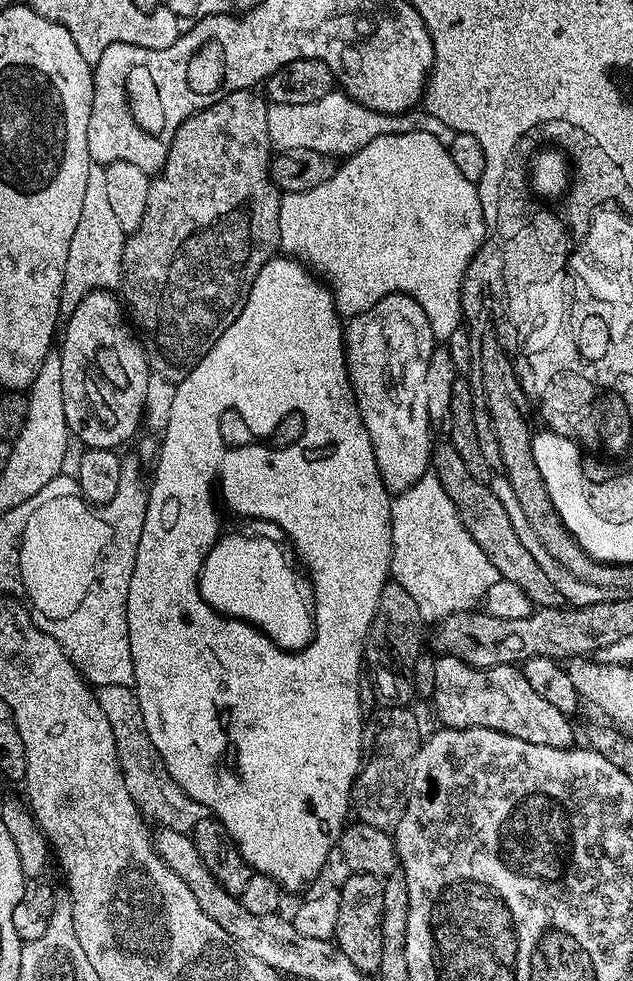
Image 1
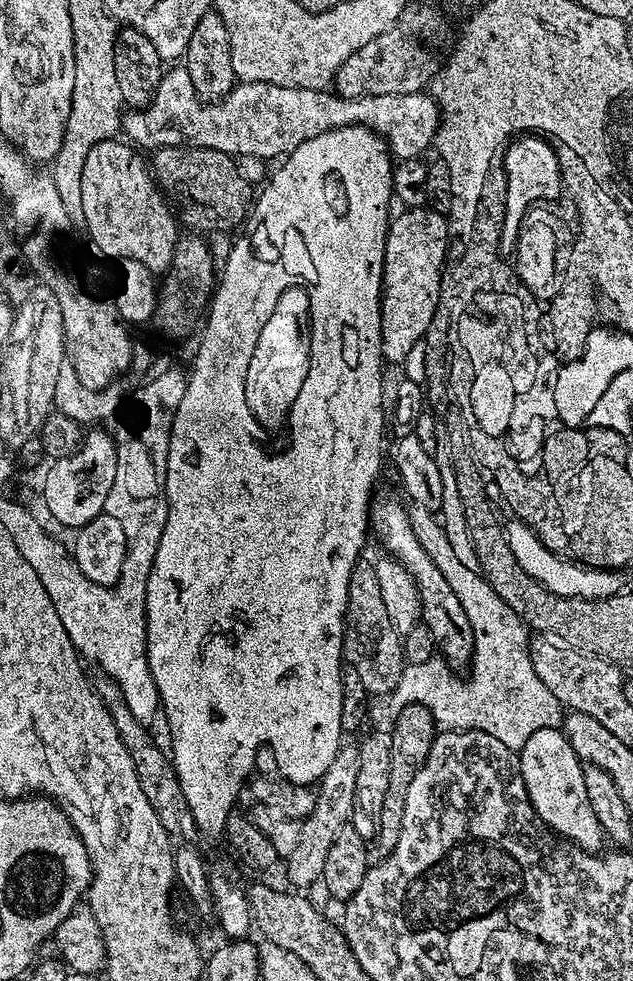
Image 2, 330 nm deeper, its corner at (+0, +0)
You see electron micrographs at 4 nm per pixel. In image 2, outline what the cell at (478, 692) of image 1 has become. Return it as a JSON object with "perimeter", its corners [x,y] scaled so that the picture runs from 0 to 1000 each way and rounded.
{"perimeter":[[[596,501],[585,519],[586,545],[596,546],[613,562],[608,564],[652,587],[665,614],[667,634],[684,644],[694,668],[706,673],[716,682],[738,682],[744,678],[752,663],[742,630],[736,630],[736,622],[730,622],[730,614],[724,614],[724,606],[711,601],[711,593],[698,589],[698,581],[692,581],[679,565],[667,561],[667,555],[660,552],[660,546],[654,544],[646,515],[640,514],[619,502]]]}

